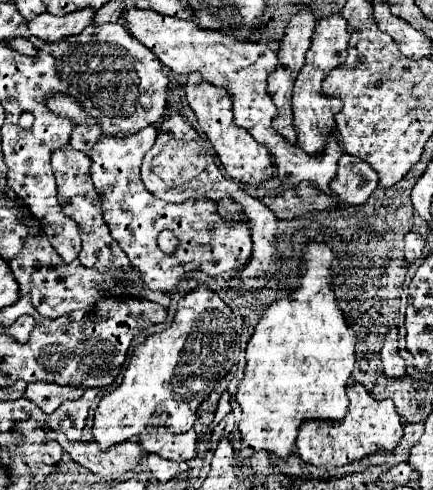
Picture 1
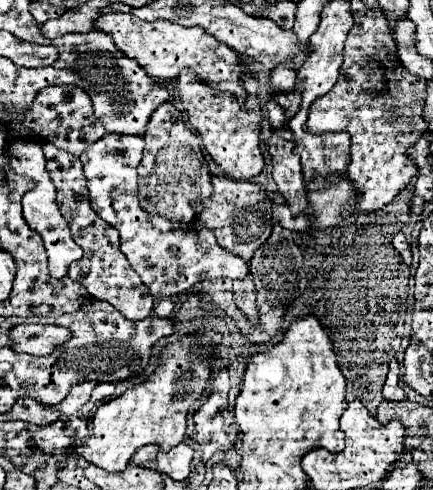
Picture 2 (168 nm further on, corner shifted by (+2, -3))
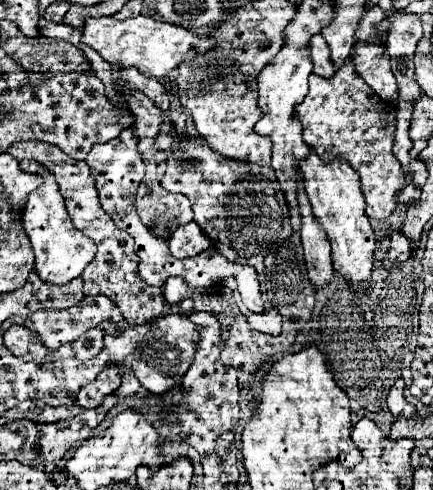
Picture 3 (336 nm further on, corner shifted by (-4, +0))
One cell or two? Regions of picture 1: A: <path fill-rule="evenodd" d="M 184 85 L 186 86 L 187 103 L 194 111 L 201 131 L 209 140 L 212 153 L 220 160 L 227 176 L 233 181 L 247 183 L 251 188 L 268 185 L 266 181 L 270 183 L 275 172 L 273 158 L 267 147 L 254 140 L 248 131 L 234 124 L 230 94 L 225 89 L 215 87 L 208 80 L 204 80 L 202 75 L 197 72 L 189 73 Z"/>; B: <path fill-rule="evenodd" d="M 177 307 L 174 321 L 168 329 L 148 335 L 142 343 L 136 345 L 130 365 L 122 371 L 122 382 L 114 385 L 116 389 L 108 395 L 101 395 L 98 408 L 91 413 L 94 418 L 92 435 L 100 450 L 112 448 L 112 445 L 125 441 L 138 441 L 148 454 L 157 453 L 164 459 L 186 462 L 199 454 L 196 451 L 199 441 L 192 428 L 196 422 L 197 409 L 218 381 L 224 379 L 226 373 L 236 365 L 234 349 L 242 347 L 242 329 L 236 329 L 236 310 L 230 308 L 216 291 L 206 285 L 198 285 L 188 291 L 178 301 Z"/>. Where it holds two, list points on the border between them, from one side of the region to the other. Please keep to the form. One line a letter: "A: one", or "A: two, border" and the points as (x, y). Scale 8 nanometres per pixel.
A: one
B: two, border (192, 429), (174, 433), (166, 427), (151, 427), (138, 440)

